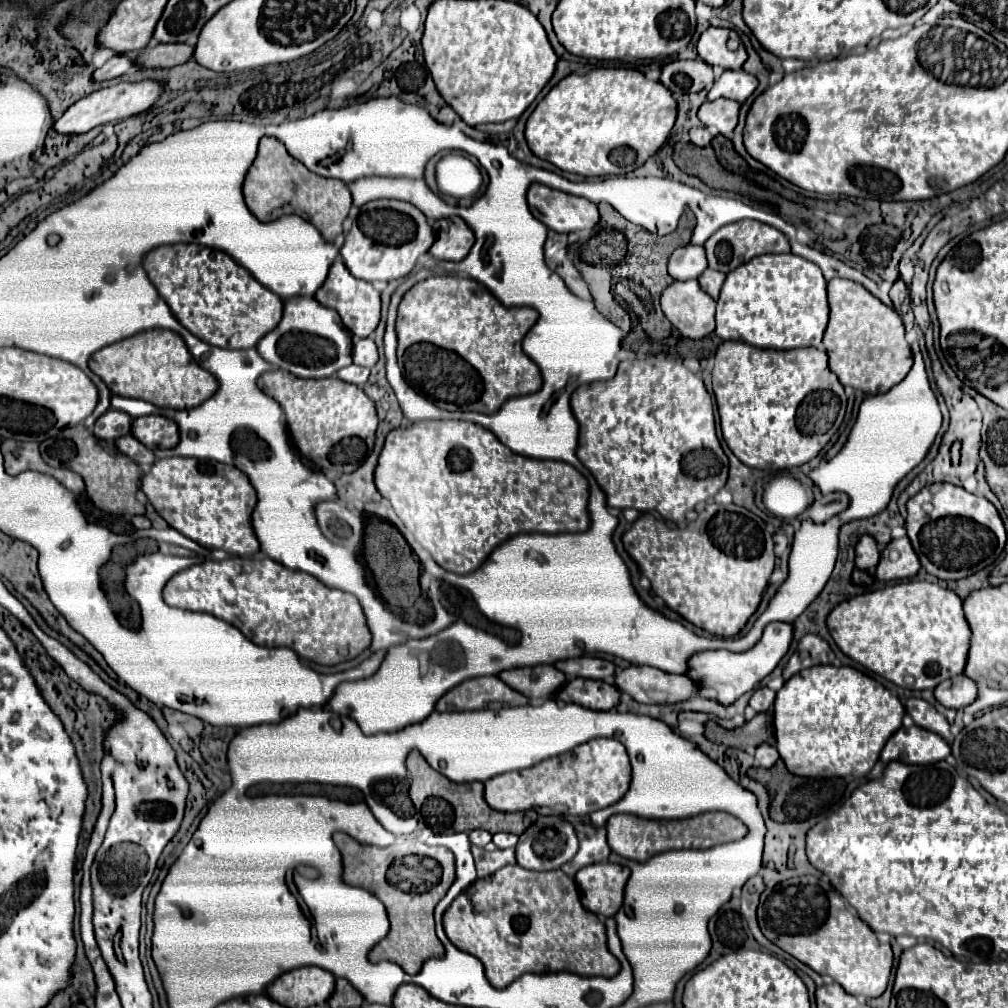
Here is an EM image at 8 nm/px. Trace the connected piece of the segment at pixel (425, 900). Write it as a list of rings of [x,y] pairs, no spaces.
[[[347,833],[333,835],[343,855],[343,879],[349,885],[371,891],[385,905],[391,921],[389,933],[369,951],[369,961],[395,961],[407,975],[419,973],[423,961],[443,957],[445,949],[435,935],[433,909],[455,881],[455,857],[447,847],[429,847],[417,839],[389,845],[385,849],[361,845]]]

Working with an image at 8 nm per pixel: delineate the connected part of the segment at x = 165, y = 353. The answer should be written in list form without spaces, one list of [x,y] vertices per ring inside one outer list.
[[[149,329],[99,349],[91,355],[89,369],[99,375],[115,395],[143,399],[157,407],[193,409],[207,401],[217,389],[215,377],[201,369],[193,361],[185,341],[167,329]]]

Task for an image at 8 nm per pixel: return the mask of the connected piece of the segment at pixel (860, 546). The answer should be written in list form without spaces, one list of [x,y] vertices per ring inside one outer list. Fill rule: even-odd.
[[[863,535],[855,547],[857,551],[857,559],[855,559],[855,565],[859,569],[869,569],[869,571],[875,571],[877,563],[879,563],[879,549],[877,549],[877,541],[871,537],[871,535]]]

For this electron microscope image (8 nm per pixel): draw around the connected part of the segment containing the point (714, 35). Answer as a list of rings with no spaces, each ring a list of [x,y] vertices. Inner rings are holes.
[[[709,27],[707,31],[701,33],[697,43],[697,53],[707,65],[711,67],[719,65],[723,69],[739,69],[747,61],[745,47],[739,41],[737,33],[719,27]],[[733,41],[737,43],[737,49],[731,49]]]

